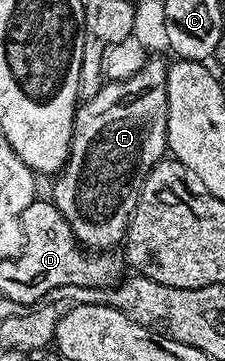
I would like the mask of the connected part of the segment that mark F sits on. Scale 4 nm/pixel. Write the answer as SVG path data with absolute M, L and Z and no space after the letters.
M148 58L144 67L127 80L113 80L104 82L103 88L100 89L92 99L85 99L80 102L75 113L75 128L71 134L71 152L67 158L67 163L58 175L54 176L55 196L53 202L61 214L65 217L65 221L69 221L69 229L73 229L75 239L79 242L80 247L90 249L95 253L107 253L124 242L125 232L131 215L137 209L137 201L141 193L141 185L145 181L145 177L153 169L153 165L157 165L160 159L168 154L167 149L167 69L168 60Z

